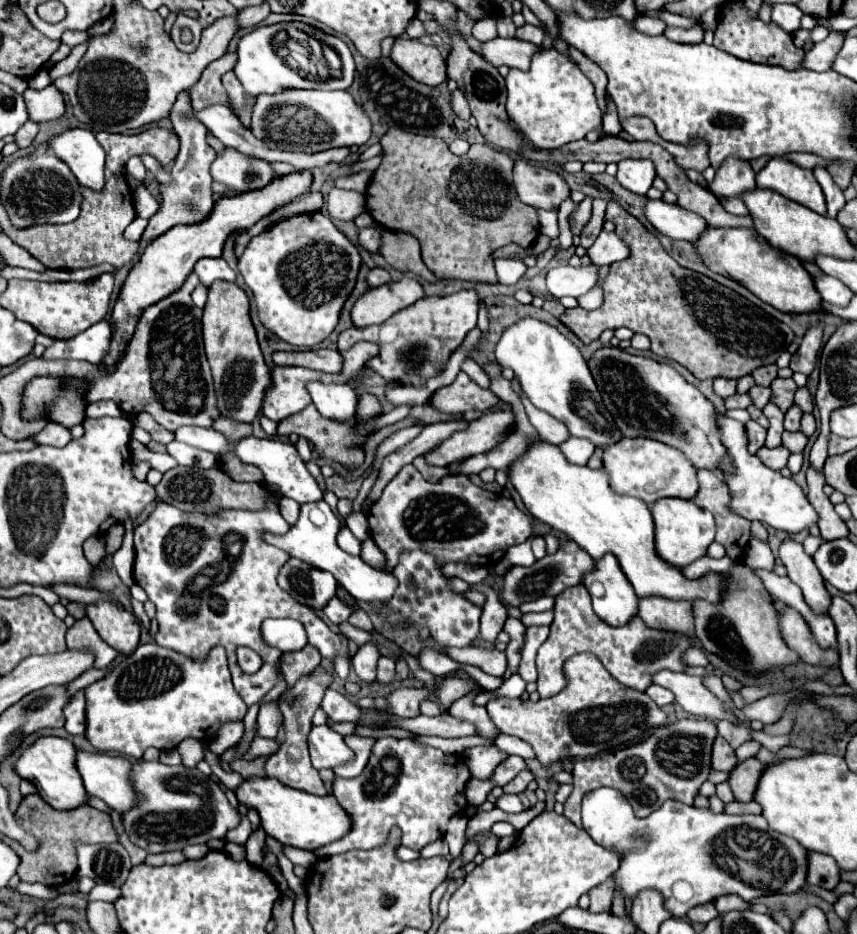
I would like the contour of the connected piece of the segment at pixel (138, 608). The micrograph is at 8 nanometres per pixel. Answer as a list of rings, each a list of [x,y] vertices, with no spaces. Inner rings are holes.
[[[131,597],[131,603],[132,603],[132,608],[133,608],[133,613],[137,617],[137,619],[140,621],[140,623],[146,628],[150,628],[151,620],[147,616],[143,603],[135,600],[134,598]]]

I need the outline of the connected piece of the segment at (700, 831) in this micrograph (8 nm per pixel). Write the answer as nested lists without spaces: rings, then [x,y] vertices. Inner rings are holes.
[[[601,787],[583,797],[583,829],[591,839],[605,849],[611,849],[621,857],[621,867],[611,877],[615,891],[623,899],[633,901],[643,889],[655,889],[663,895],[663,903],[673,917],[685,917],[689,909],[701,903],[709,903],[721,895],[741,895],[745,901],[753,901],[761,895],[795,893],[805,885],[807,873],[807,849],[795,839],[769,829],[761,815],[727,815],[711,813],[709,809],[697,809],[679,801],[665,801],[661,809],[649,817],[635,817],[629,801],[611,787]]]

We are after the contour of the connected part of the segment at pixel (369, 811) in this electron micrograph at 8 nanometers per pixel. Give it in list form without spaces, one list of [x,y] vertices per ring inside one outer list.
[[[377,739],[361,775],[353,779],[335,777],[333,781],[333,795],[349,813],[353,829],[343,839],[321,847],[319,857],[339,855],[351,849],[377,849],[387,841],[391,827],[401,829],[401,845],[419,851],[445,835],[447,819],[451,815],[465,811],[465,783],[469,779],[471,773],[461,755],[445,755],[435,747],[419,745],[413,739]]]

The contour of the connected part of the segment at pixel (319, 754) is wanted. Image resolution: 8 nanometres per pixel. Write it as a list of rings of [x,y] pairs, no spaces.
[[[327,725],[313,727],[307,737],[307,743],[311,753],[311,763],[317,771],[335,769],[339,765],[349,763],[355,757],[353,749],[347,747],[343,737]]]

